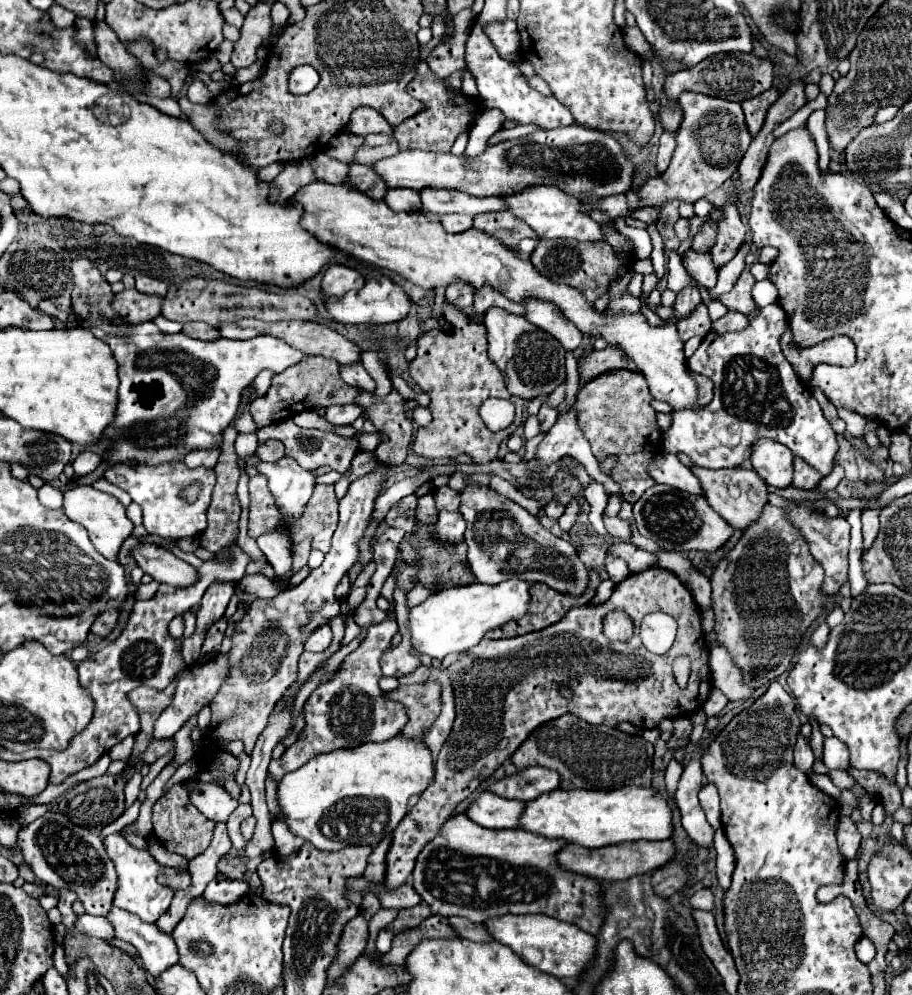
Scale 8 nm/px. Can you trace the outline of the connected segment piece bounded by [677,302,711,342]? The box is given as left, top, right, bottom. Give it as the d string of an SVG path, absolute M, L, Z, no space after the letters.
M701 302L689 316L677 320L679 336L687 342L691 336L705 336L711 330L711 320L707 314L707 306Z

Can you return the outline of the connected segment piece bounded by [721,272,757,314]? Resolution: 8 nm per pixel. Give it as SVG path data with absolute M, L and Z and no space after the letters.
M743 272L735 284L735 288L729 292L729 294L723 294L721 296L721 302L731 308L731 310L739 310L743 314L749 314L753 312L757 306L751 298L751 288L755 284L755 278L749 274L749 272Z

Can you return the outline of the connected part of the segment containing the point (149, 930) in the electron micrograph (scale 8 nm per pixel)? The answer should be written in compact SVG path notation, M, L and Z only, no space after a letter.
M113 908L107 914L107 920L111 922L116 938L131 942L139 950L145 970L153 976L159 976L163 970L179 962L173 936L161 932L155 924L141 922L141 918L121 908Z

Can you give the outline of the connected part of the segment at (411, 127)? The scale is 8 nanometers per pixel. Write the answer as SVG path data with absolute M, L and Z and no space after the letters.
M425 62L419 64L417 76L409 84L409 94L413 98L421 100L427 108L423 112L419 112L417 116L413 116L413 118L409 118L393 128L393 136L399 142L399 150L419 148L419 150L429 150L429 152L449 152L457 136L461 132L465 132L465 128L471 126L471 122L477 114L475 104L471 104L471 102L459 104L459 94L447 90L445 82L441 78L437 78Z

